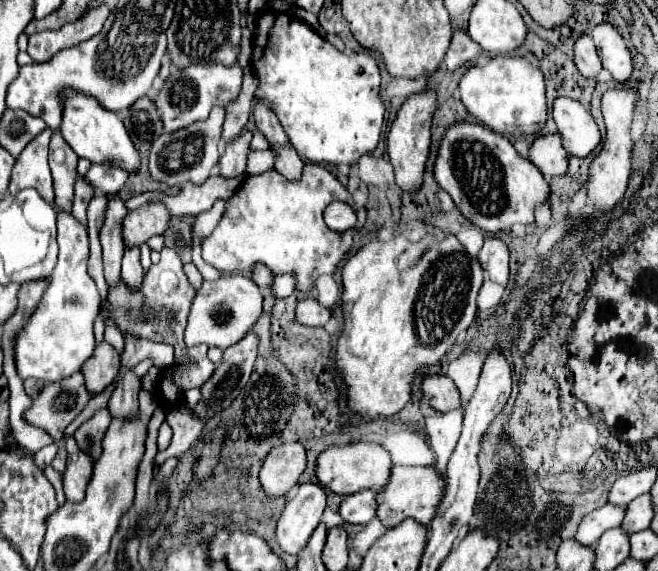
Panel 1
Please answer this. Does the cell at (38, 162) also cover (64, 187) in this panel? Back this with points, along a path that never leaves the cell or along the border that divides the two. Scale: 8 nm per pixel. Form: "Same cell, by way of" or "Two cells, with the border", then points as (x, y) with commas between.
Two cells, with the border (53, 205), (55, 201), (55, 193), (53, 186), (53, 177), (49, 166), (49, 142), (52, 138), (52, 135), (54, 134), (54, 131)

